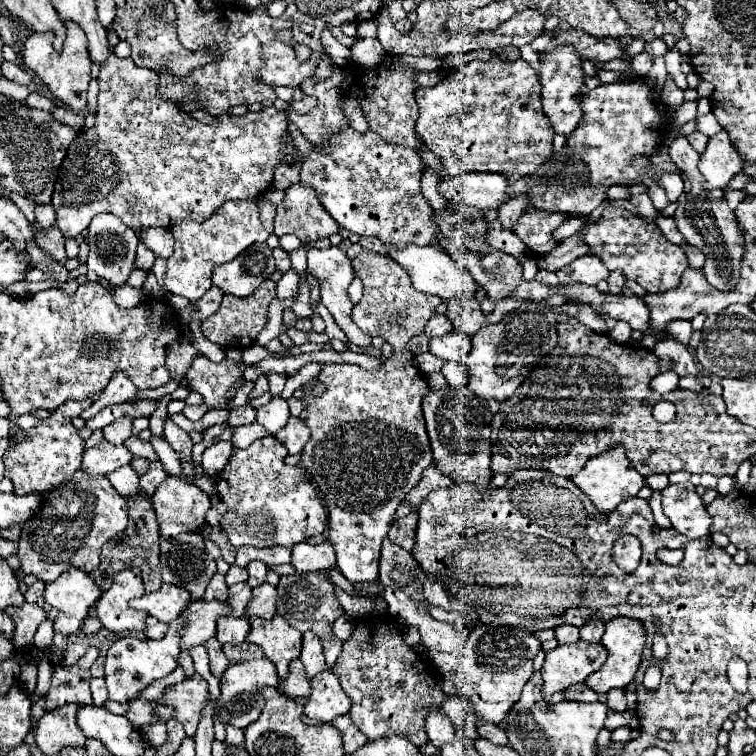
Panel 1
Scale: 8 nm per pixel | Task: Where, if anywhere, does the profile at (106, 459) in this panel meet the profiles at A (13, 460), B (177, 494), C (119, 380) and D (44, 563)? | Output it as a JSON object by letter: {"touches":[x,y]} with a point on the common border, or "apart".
{"A":{"touches":[82,459]},"B":"apart","C":"apart","D":{"touches":[91,474]}}

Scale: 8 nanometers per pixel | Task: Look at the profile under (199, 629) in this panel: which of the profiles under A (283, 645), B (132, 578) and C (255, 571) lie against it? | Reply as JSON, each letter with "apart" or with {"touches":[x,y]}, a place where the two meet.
{"A":"apart","B":"apart","C":"apart"}

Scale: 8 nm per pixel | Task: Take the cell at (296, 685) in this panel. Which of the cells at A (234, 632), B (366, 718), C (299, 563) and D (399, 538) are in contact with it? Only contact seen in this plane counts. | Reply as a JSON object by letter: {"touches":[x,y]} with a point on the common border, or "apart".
{"A":"apart","B":"apart","C":"apart","D":"apart"}

